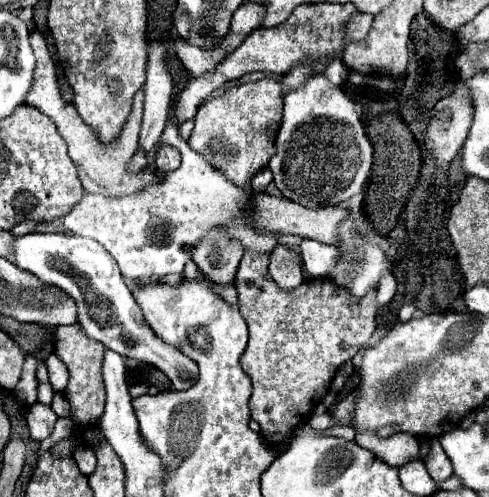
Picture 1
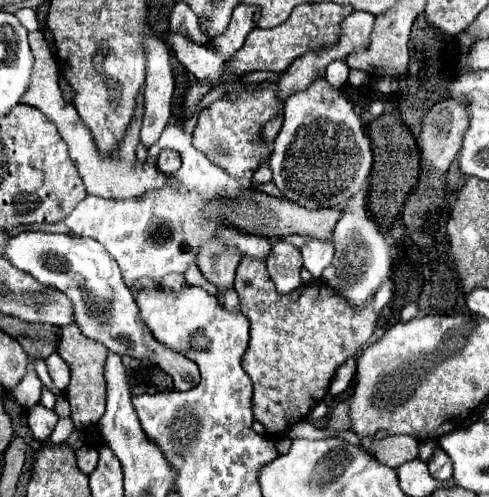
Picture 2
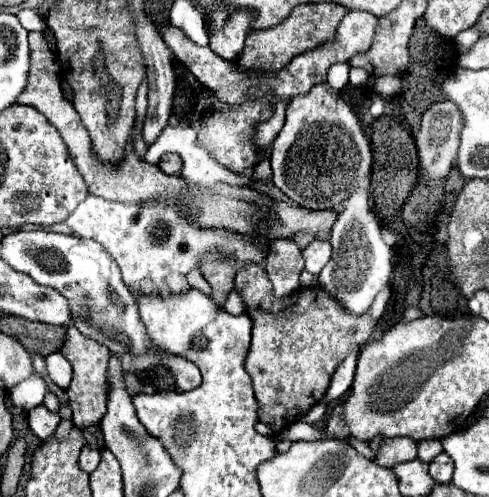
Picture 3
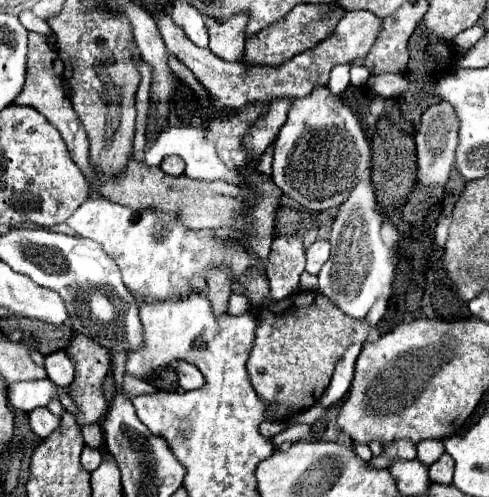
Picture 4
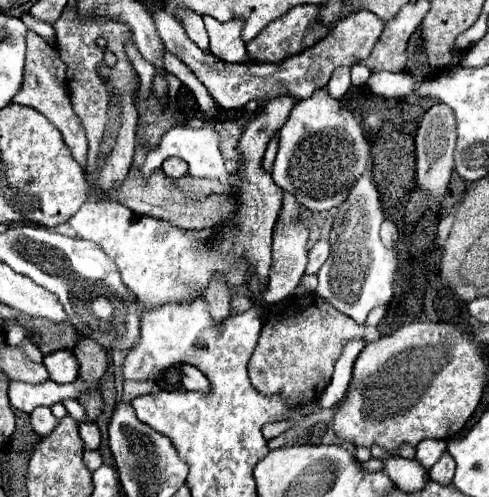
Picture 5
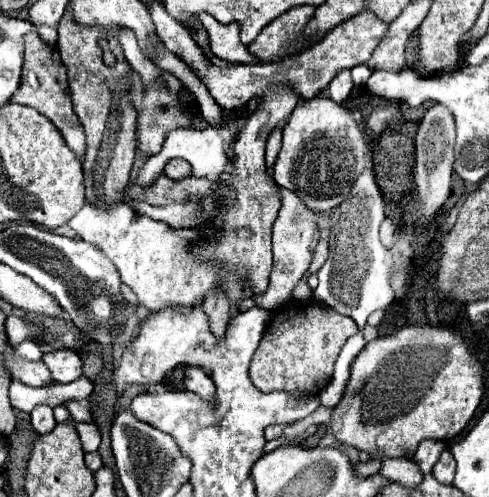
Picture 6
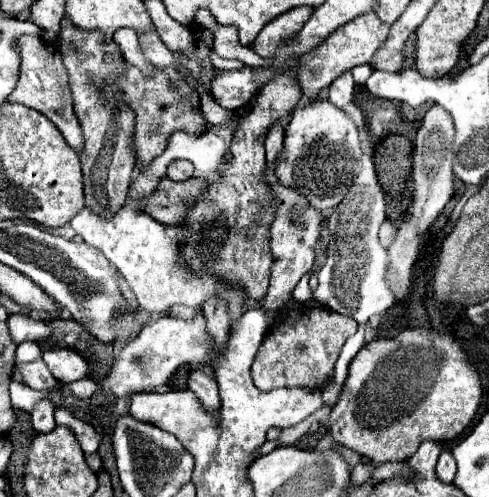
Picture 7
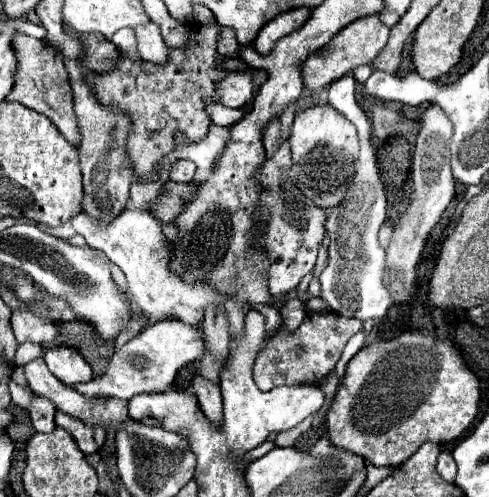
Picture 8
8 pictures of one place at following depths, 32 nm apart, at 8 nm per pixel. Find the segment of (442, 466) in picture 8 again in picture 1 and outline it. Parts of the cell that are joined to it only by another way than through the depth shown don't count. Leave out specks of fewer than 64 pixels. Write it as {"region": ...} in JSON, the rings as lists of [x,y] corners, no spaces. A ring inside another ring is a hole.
{"region":[[[432,438],[432,448],[430,448],[430,454],[424,458],[424,464],[432,476],[432,480],[446,480],[452,476],[452,464],[446,456],[446,452],[442,450],[438,438]]]}

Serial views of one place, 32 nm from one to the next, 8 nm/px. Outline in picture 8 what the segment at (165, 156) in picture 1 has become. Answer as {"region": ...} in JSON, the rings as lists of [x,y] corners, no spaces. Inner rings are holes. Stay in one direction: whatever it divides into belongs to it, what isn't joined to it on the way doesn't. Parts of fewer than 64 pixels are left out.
{"region":[[[178,160],[172,170],[170,170],[170,180],[172,182],[192,182],[194,180],[194,170],[196,170],[196,164],[192,164],[190,160]]]}

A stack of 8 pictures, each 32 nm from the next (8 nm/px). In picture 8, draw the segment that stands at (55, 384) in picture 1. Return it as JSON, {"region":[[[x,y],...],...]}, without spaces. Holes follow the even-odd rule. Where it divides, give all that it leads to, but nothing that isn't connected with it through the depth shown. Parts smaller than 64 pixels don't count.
{"region":[[[68,346],[48,348],[44,352],[44,360],[46,360],[50,372],[68,386],[88,382],[94,378],[90,364],[74,348],[68,348]]]}

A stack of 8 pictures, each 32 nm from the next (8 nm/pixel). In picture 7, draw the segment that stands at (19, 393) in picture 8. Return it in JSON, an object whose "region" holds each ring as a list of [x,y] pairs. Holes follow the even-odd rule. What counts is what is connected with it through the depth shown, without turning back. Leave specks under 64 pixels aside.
{"region":[[[10,382],[10,398],[12,398],[12,406],[14,408],[20,408],[20,410],[26,410],[26,412],[30,412],[32,410],[32,406],[38,402],[38,400],[48,399],[54,406],[56,406],[56,402],[46,392],[32,390],[32,388],[28,388],[28,386],[24,386],[24,384],[20,384],[20,382]]]}

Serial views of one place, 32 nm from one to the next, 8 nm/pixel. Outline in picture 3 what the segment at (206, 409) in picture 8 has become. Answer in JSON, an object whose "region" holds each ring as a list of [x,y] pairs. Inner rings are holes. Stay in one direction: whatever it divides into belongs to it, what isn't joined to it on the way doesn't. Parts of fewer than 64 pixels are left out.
{"region":[[[180,356],[166,358],[164,366],[172,370],[172,374],[176,376],[176,384],[178,384],[180,390],[192,390],[192,388],[198,388],[202,384],[200,370],[192,362],[188,362],[188,360],[180,358]]]}

